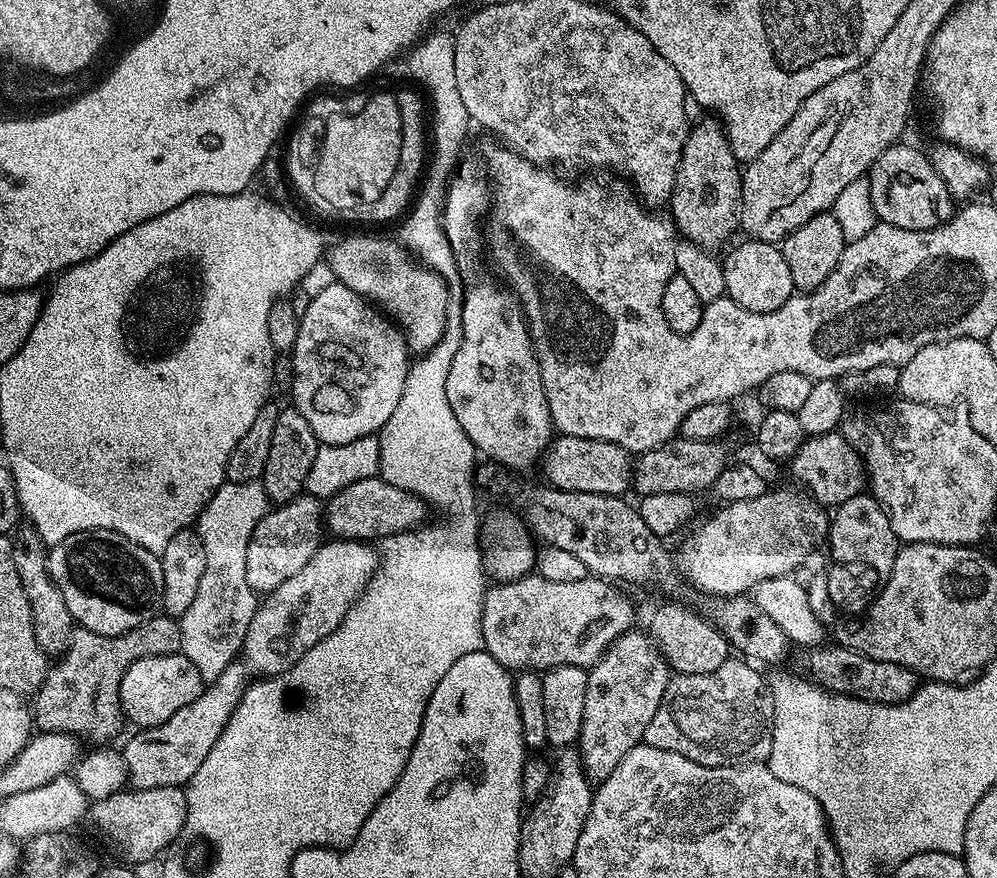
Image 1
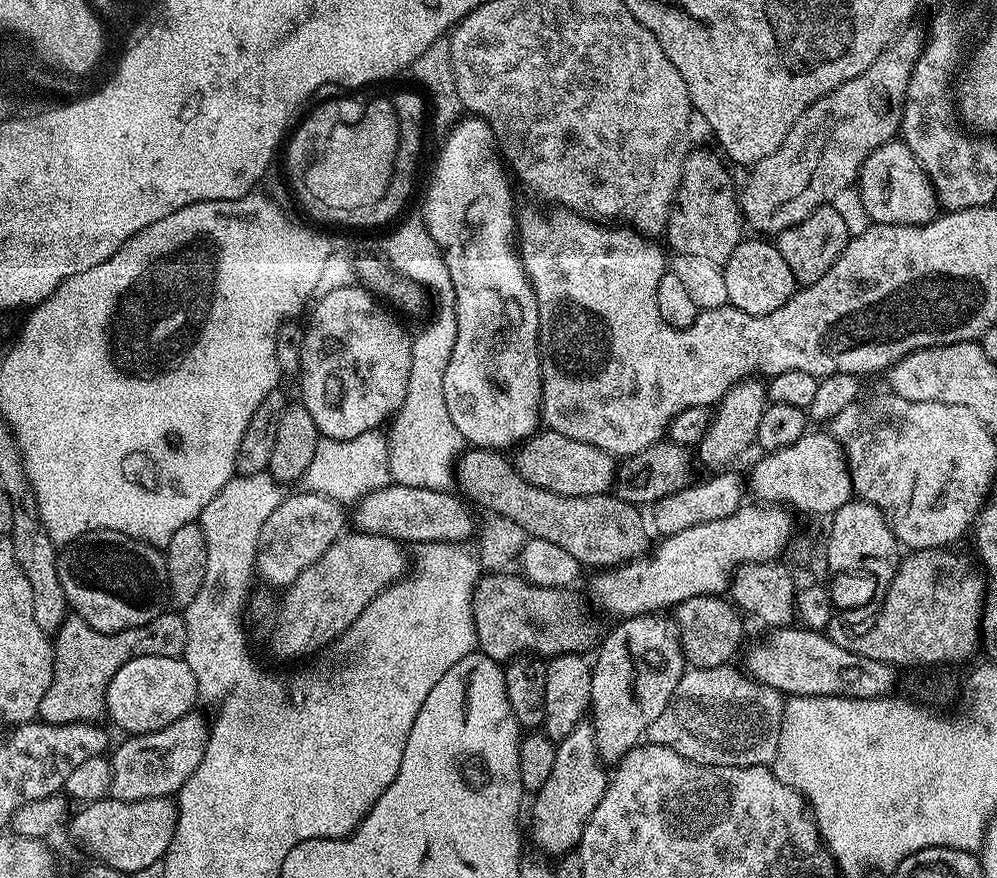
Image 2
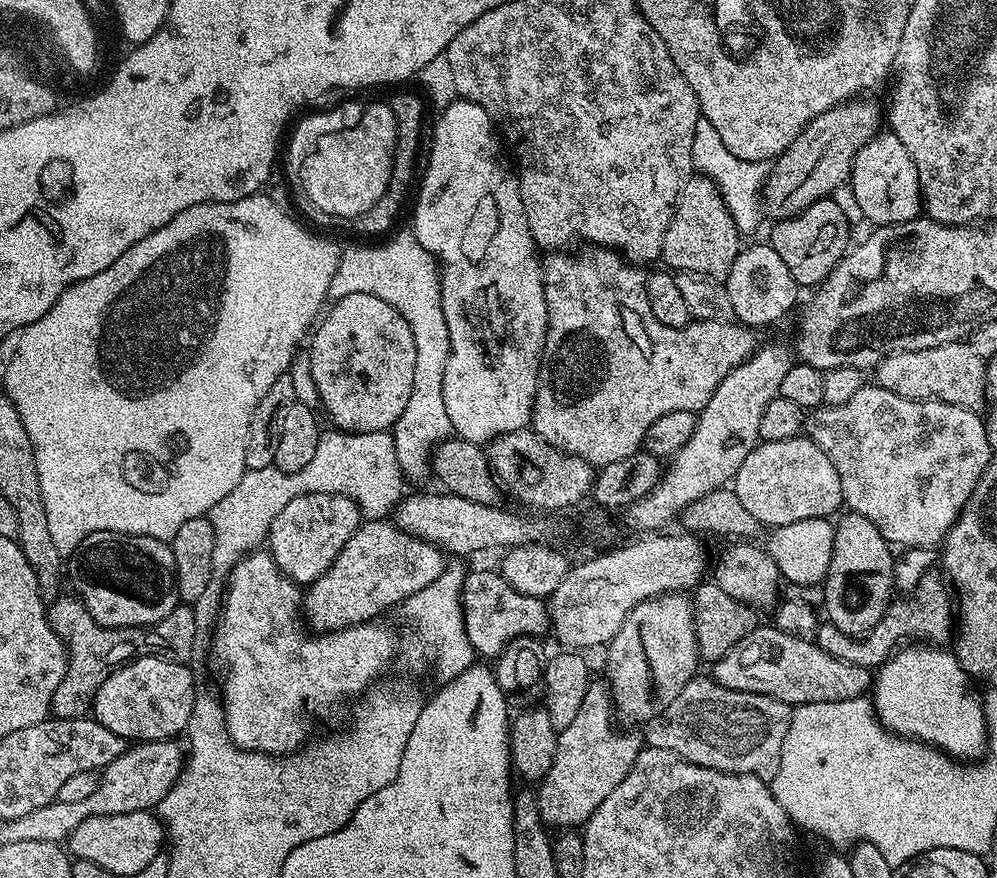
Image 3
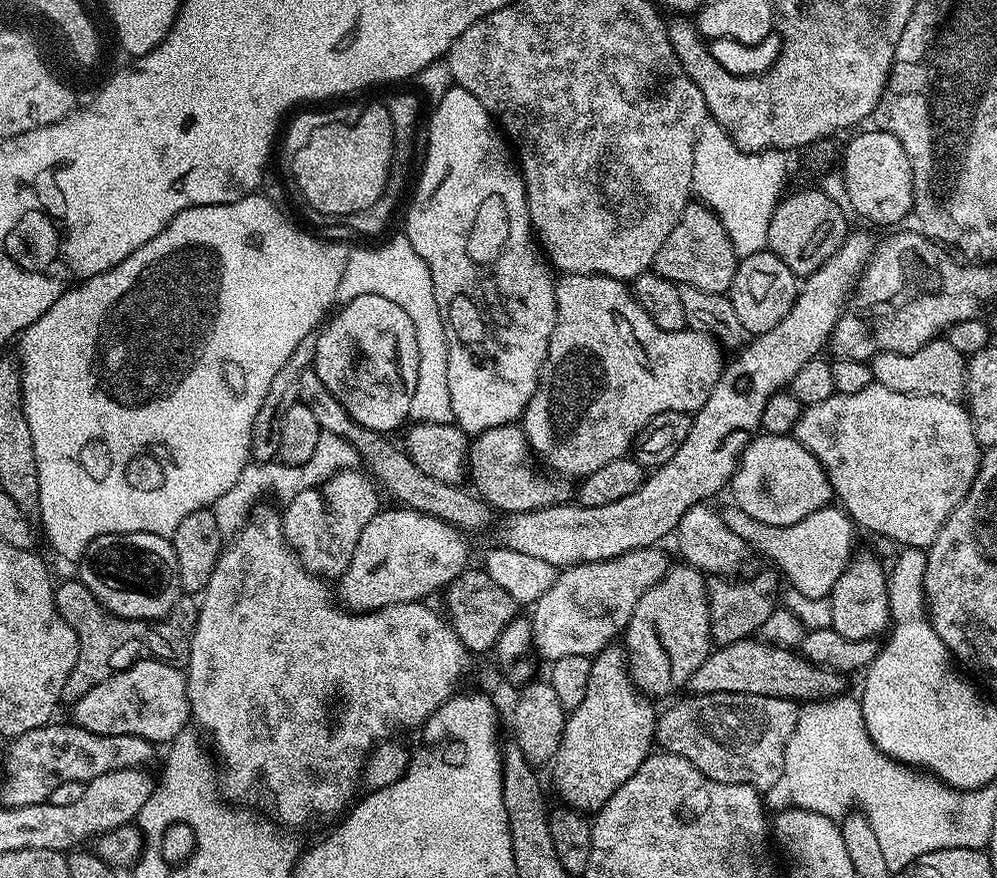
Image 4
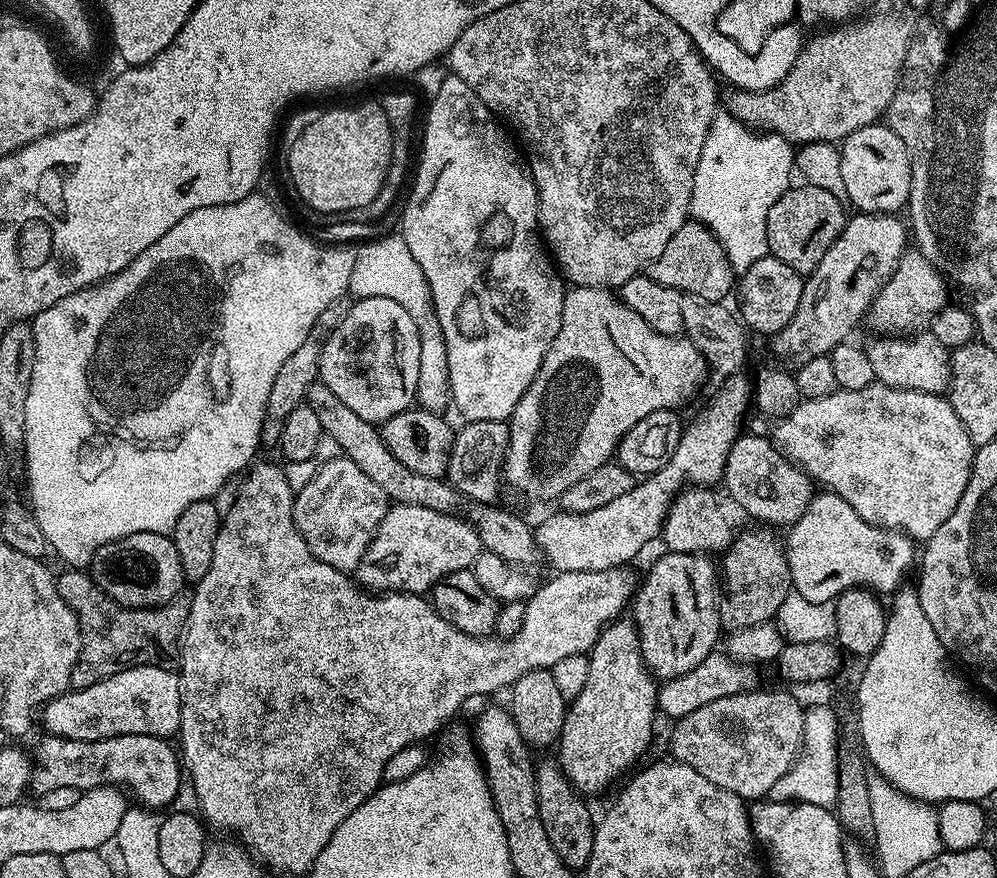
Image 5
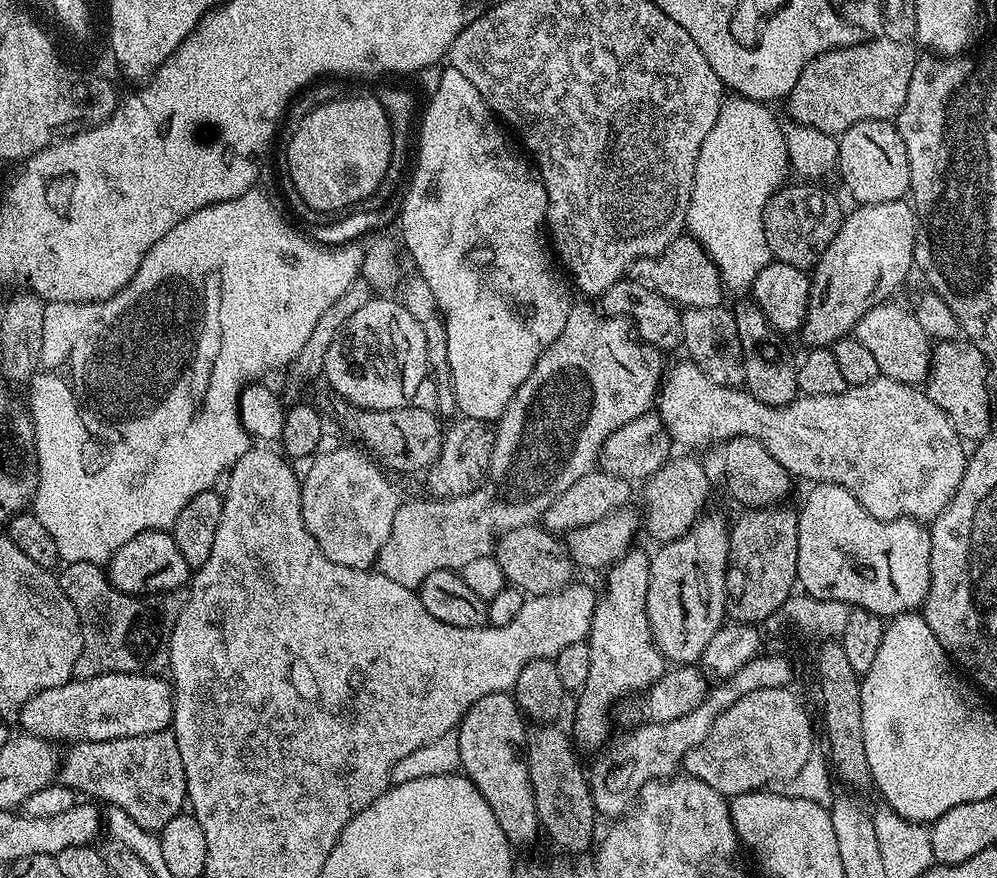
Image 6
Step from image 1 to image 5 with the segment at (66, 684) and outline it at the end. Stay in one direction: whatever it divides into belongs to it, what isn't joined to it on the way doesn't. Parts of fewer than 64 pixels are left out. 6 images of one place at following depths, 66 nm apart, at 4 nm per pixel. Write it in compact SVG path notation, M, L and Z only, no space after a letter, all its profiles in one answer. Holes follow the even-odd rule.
M64 570L56 576L62 602L74 610L80 623L80 657L72 671L73 689L94 686L133 661L152 662L179 645L190 614L192 597L181 594L157 608L127 608L107 596L84 570Z

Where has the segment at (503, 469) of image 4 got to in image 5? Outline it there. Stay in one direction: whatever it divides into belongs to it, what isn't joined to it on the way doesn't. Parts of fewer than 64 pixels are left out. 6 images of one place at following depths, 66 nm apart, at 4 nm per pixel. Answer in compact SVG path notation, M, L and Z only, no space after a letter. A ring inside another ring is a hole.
M470 420L452 437L446 480L469 501L491 504L502 489L504 455L508 449L508 425L502 420Z

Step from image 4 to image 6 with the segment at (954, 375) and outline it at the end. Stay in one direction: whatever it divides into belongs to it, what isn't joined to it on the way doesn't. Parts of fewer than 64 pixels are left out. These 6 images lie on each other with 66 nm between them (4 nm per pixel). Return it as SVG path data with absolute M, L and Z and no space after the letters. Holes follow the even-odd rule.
M885 302L874 306L858 321L854 335L862 346L870 349L870 354L878 362L878 370L882 376L888 376L894 382L903 384L923 385L928 378L928 371L932 368L933 341L918 326L918 318L911 311L908 312L897 302Z

